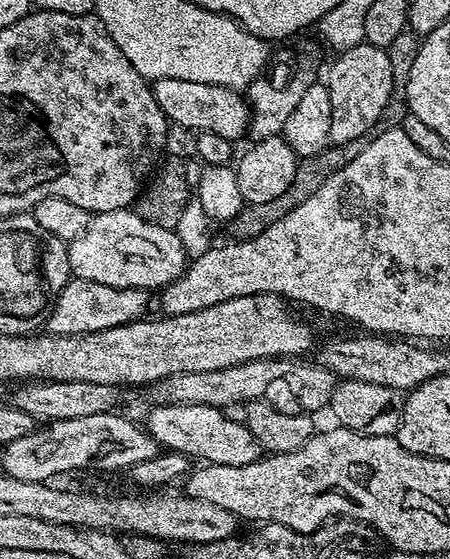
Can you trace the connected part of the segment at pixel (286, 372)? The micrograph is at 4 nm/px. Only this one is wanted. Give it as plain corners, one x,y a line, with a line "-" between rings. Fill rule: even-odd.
264,357
262,361
239,363
235,367
219,367
219,371
187,371
167,375
148,386
153,405
202,405
224,409
231,403
248,403
264,399
273,408
287,415
297,413
317,415
333,400
333,388
338,378
309,359
278,359

